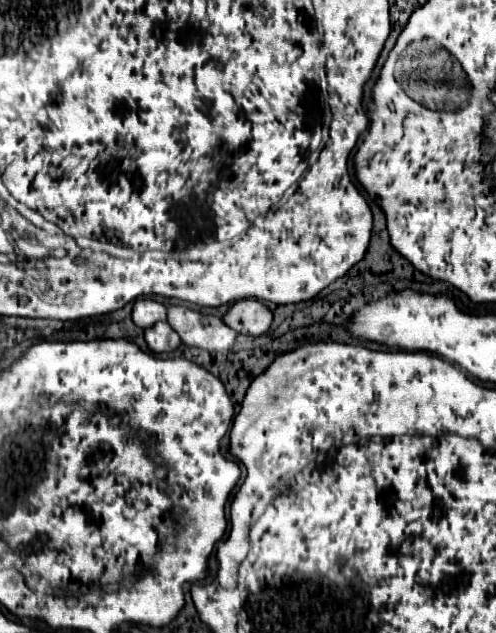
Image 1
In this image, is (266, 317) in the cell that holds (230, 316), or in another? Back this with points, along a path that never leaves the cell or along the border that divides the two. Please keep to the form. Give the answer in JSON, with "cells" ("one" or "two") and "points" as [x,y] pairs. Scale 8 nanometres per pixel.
{"cells":"one","points":[[261,310]]}

